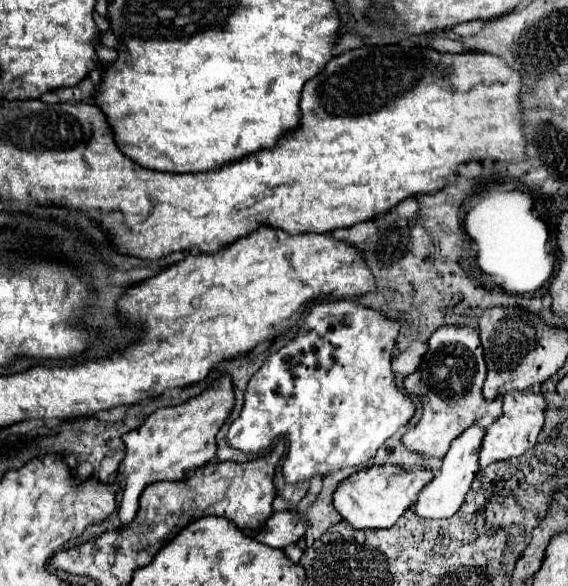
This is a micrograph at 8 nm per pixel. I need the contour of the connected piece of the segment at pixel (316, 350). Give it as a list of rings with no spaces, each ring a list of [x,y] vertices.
[[[350,299],[316,303],[302,321],[296,337],[280,351],[270,353],[248,381],[244,407],[240,417],[230,425],[228,443],[244,453],[260,453],[266,451],[274,439],[286,435],[288,455],[284,461],[284,477],[288,483],[312,479],[314,475],[328,475],[342,467],[366,465],[380,445],[406,425],[416,411],[414,401],[398,389],[390,367],[398,329],[400,323],[396,319],[388,319],[380,311]]]

